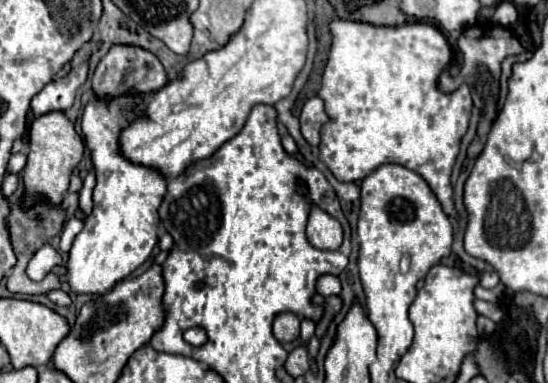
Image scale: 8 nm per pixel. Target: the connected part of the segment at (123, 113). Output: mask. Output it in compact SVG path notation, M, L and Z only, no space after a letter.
M130 90L110 98L92 96L84 106L82 132L92 156L96 186L92 194L94 210L84 220L84 230L76 236L68 258L68 282L76 294L108 292L116 282L148 262L158 242L158 206L166 194L168 178L152 166L130 162L120 148L120 132L134 118L144 116L144 98L146 94Z

